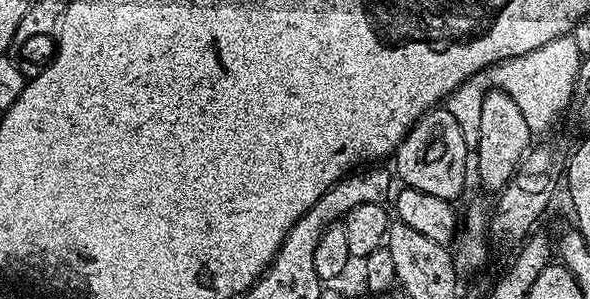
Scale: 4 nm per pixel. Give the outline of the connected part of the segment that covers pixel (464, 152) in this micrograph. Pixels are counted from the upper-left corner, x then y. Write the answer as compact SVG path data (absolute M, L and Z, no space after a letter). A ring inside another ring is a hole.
M445 105L432 107L427 114L418 117L417 124L397 147L396 159L395 175L400 182L402 179L405 187L450 201L457 201L464 193L465 178L471 175L471 148L463 141L459 124Z

